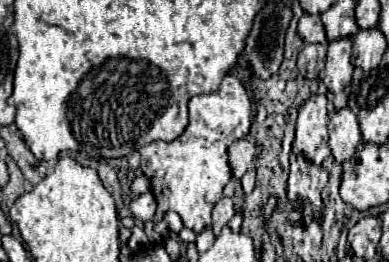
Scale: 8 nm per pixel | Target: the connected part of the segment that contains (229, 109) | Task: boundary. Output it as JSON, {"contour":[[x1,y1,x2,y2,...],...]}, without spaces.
{"contour":[[227,74,219,90,193,96,189,100,189,116,189,126,179,138,175,138,173,142,155,140,143,146,139,152,143,170,151,178,151,192,159,204,153,222,159,222,165,212,173,210,181,216,187,228,199,232,203,230,203,226,211,224,213,204,223,198,223,188,231,178,227,148,231,146,231,142,249,134,253,114,243,84,233,74]]}

